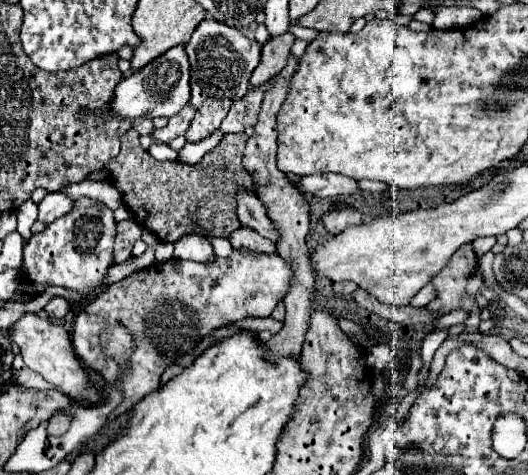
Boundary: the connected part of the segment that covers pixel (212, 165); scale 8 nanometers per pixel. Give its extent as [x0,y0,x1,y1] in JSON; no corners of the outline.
[106,130,254,242]

